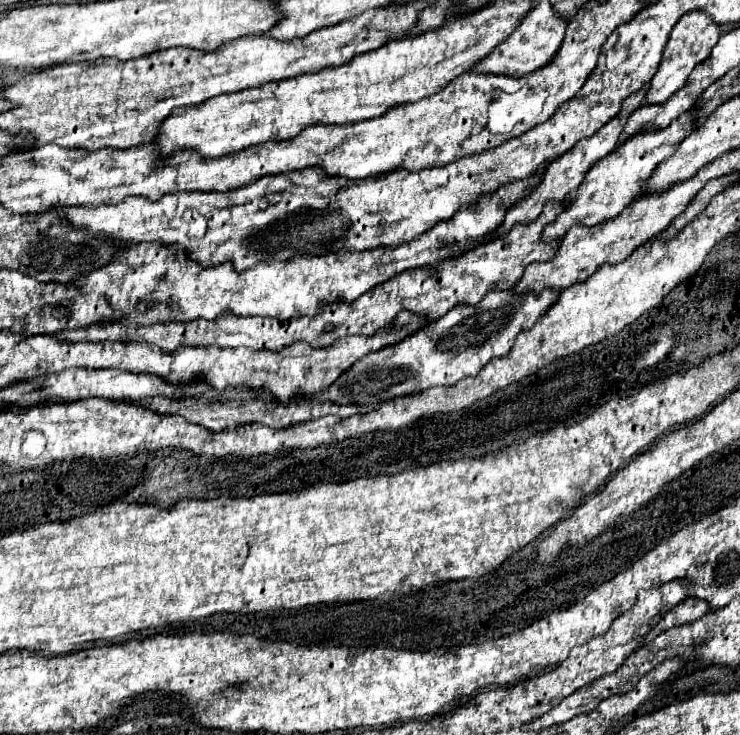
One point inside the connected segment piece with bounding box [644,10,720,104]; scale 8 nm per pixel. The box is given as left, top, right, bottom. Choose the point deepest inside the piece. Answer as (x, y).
(692, 38)

